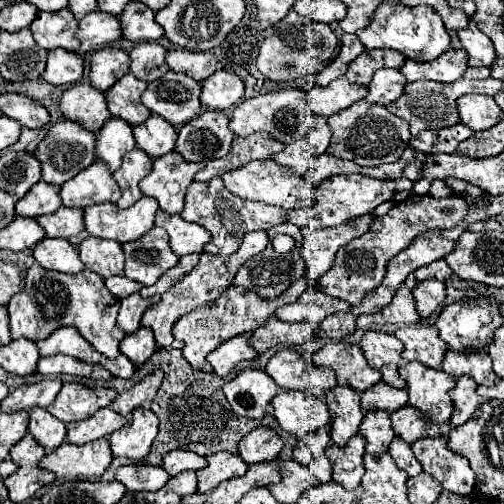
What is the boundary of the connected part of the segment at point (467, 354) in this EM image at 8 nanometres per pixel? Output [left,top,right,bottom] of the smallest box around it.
[443,349,495,385]

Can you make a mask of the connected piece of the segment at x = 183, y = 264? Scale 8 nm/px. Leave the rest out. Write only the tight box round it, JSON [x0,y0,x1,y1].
[139,255,201,297]

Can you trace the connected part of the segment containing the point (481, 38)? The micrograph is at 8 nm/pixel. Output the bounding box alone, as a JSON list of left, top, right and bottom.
[459,21,495,67]

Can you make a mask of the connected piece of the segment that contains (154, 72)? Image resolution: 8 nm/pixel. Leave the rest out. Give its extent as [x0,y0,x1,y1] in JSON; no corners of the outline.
[129,41,169,81]

